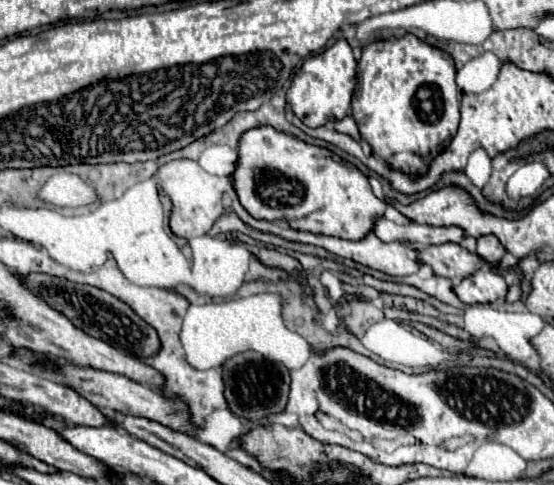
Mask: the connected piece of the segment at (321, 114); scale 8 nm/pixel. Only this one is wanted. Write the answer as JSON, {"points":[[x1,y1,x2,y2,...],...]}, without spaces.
{"points":[[338,39,332,47,320,55,308,57,292,76,292,85,286,93,286,101,294,115,308,127,322,127,328,121,340,121,350,111,352,93,356,87,356,61,352,47,346,39]]}

